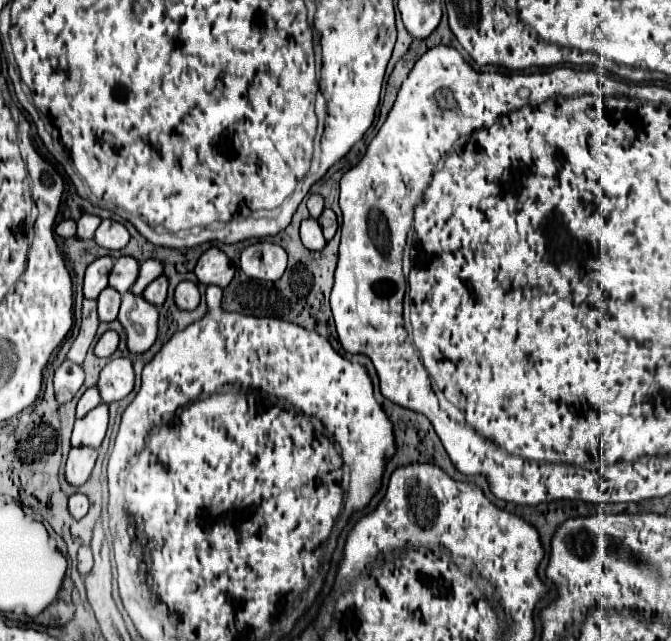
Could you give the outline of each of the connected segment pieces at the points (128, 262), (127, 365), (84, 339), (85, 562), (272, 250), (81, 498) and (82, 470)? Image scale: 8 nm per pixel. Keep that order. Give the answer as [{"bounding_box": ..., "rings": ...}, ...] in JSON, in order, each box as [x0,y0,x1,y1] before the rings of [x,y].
[{"bounding_box":[108,257,140,293],"rings":[[[120,257],[114,263],[114,269],[110,273],[108,285],[114,287],[114,289],[118,289],[120,293],[126,293],[136,283],[138,273],[140,273],[140,263],[134,261],[134,257]]]},{"bounding_box":[98,357,134,403],"rings":[[[128,357],[112,359],[100,373],[98,379],[100,395],[104,403],[124,399],[134,389],[134,367]]]},{"bounding_box":[68,299,100,363],"rings":[[[84,299],[82,305],[82,325],[80,325],[80,333],[72,345],[72,349],[68,351],[68,359],[74,363],[82,363],[86,359],[86,353],[96,337],[96,329],[98,329],[100,321],[98,321],[98,311],[96,311],[96,301]]]},{"bounding_box":[78,547,94,575],"rings":[[[80,547],[80,551],[78,551],[78,571],[82,575],[86,575],[92,569],[92,563],[94,563],[92,549],[90,547]]]},{"bounding_box":[240,241,286,281],"rings":[[[268,241],[248,245],[240,253],[240,269],[252,279],[278,281],[286,269],[286,251]]]},{"bounding_box":[68,493,90,519],"rings":[[[74,493],[68,501],[68,509],[70,509],[72,517],[76,517],[76,519],[82,519],[88,513],[88,507],[90,507],[90,501],[84,493]]]},{"bounding_box":[66,447,98,487],"rings":[[[86,447],[72,449],[66,461],[66,481],[72,483],[74,487],[86,483],[86,479],[94,469],[96,459],[98,459],[98,449],[86,449]]]}]

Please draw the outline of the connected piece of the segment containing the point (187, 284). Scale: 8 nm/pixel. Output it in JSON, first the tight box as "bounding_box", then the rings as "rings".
{"bounding_box":[174,281,200,309],"rings":[[[182,281],[182,283],[176,287],[174,299],[176,299],[176,305],[178,305],[180,309],[196,309],[198,303],[200,303],[200,291],[198,291],[196,283],[192,283],[192,281]]]}

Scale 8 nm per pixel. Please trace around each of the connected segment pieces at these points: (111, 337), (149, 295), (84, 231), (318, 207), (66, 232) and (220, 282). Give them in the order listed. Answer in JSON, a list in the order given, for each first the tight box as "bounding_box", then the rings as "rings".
[{"bounding_box":[94,331,120,357],"rings":[[[106,331],[106,333],[98,339],[94,353],[96,353],[98,357],[110,357],[110,355],[118,349],[118,343],[120,343],[120,335],[118,335],[116,331]]]},{"bounding_box":[144,277,168,307],"rings":[[[158,277],[158,279],[154,279],[146,289],[144,289],[144,299],[146,301],[150,301],[152,305],[156,305],[156,307],[160,307],[164,301],[166,301],[166,293],[168,293],[168,281],[166,281],[166,277]]]},{"bounding_box":[78,215,102,239],"rings":[[[82,215],[78,219],[78,237],[80,239],[92,239],[94,231],[98,229],[100,223],[102,223],[102,219],[98,215]]]},{"bounding_box":[308,193,324,219],"rings":[[[318,193],[310,195],[310,199],[308,199],[308,211],[310,211],[310,217],[318,219],[320,213],[322,213],[322,209],[324,209],[324,199],[322,199],[322,195],[318,195]]]},{"bounding_box":[56,219,76,239],"rings":[[[64,219],[64,221],[60,221],[58,227],[56,227],[56,233],[58,233],[60,237],[64,237],[64,239],[74,237],[74,235],[76,235],[76,221],[74,221],[74,219]]]},{"bounding_box":[194,247,236,287],"rings":[[[210,247],[198,259],[198,265],[196,265],[194,273],[196,273],[198,281],[204,283],[204,285],[226,287],[232,281],[234,273],[236,273],[236,267],[228,259],[228,255],[224,255],[224,251],[220,251],[218,247]]]}]

